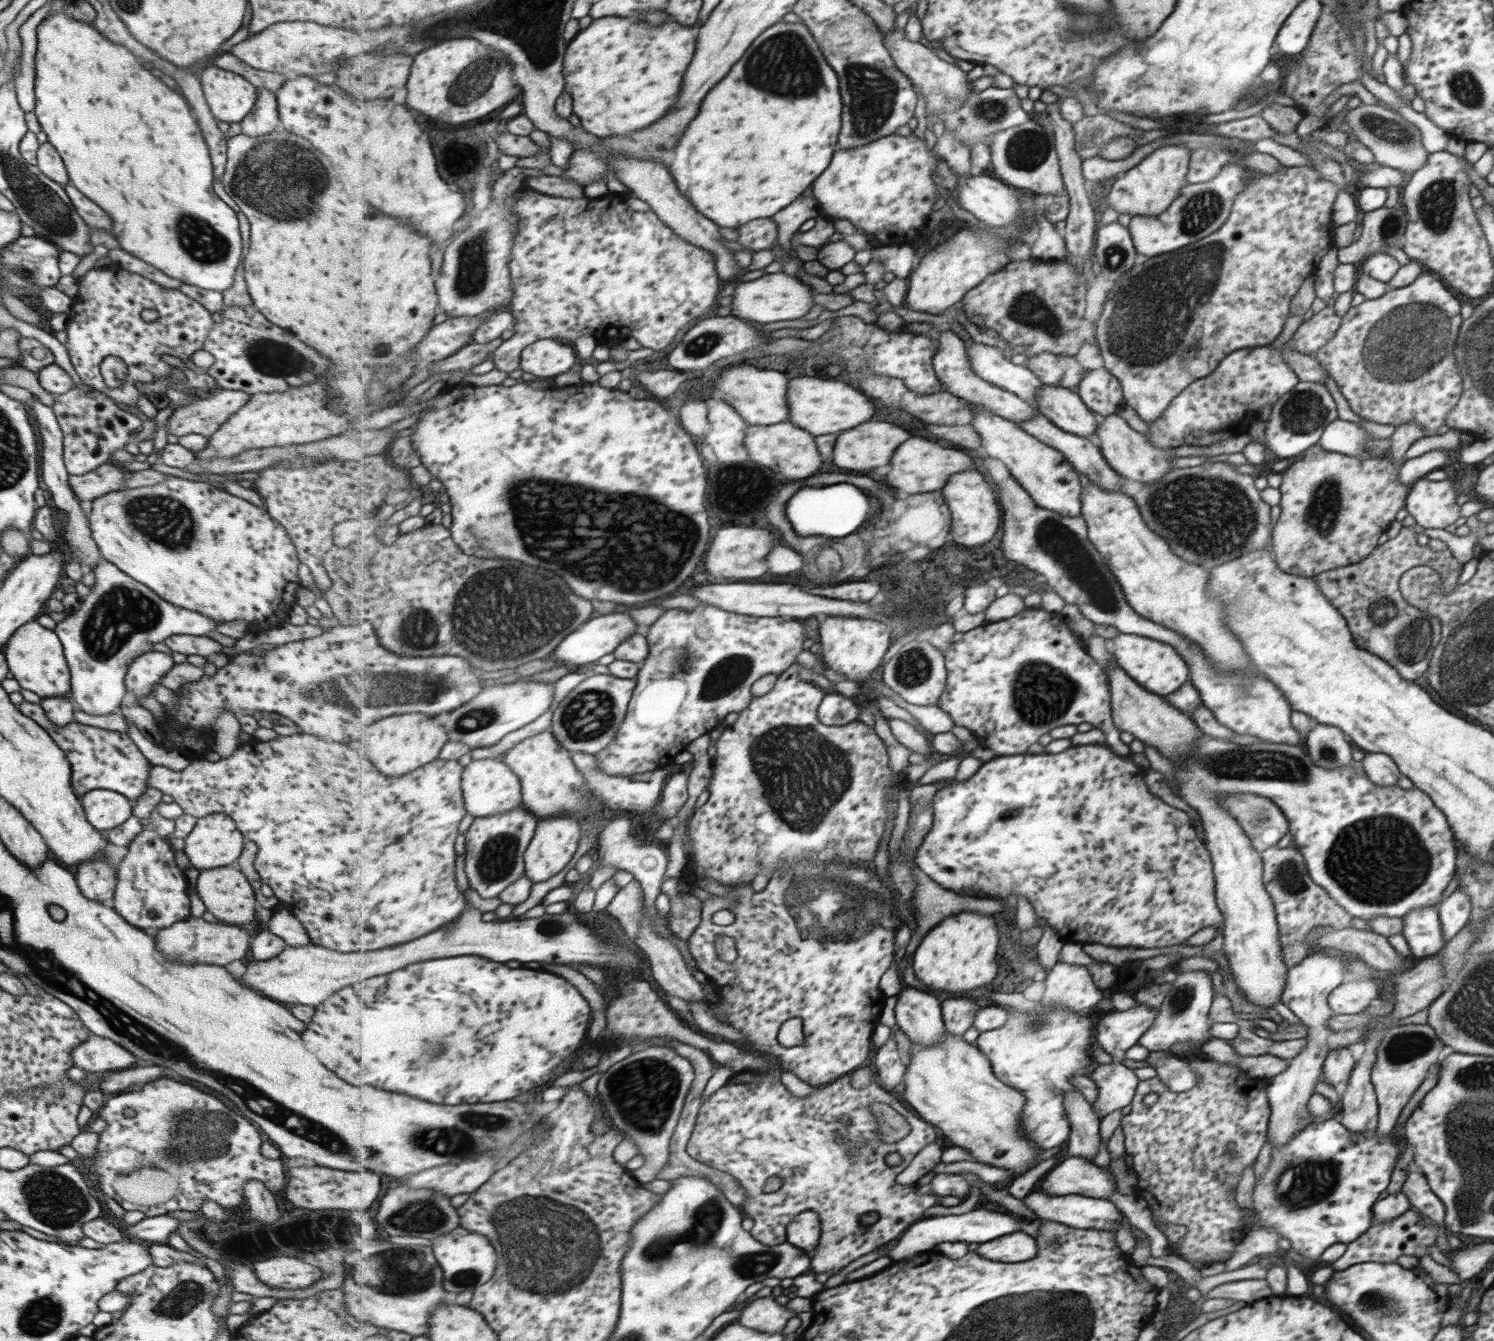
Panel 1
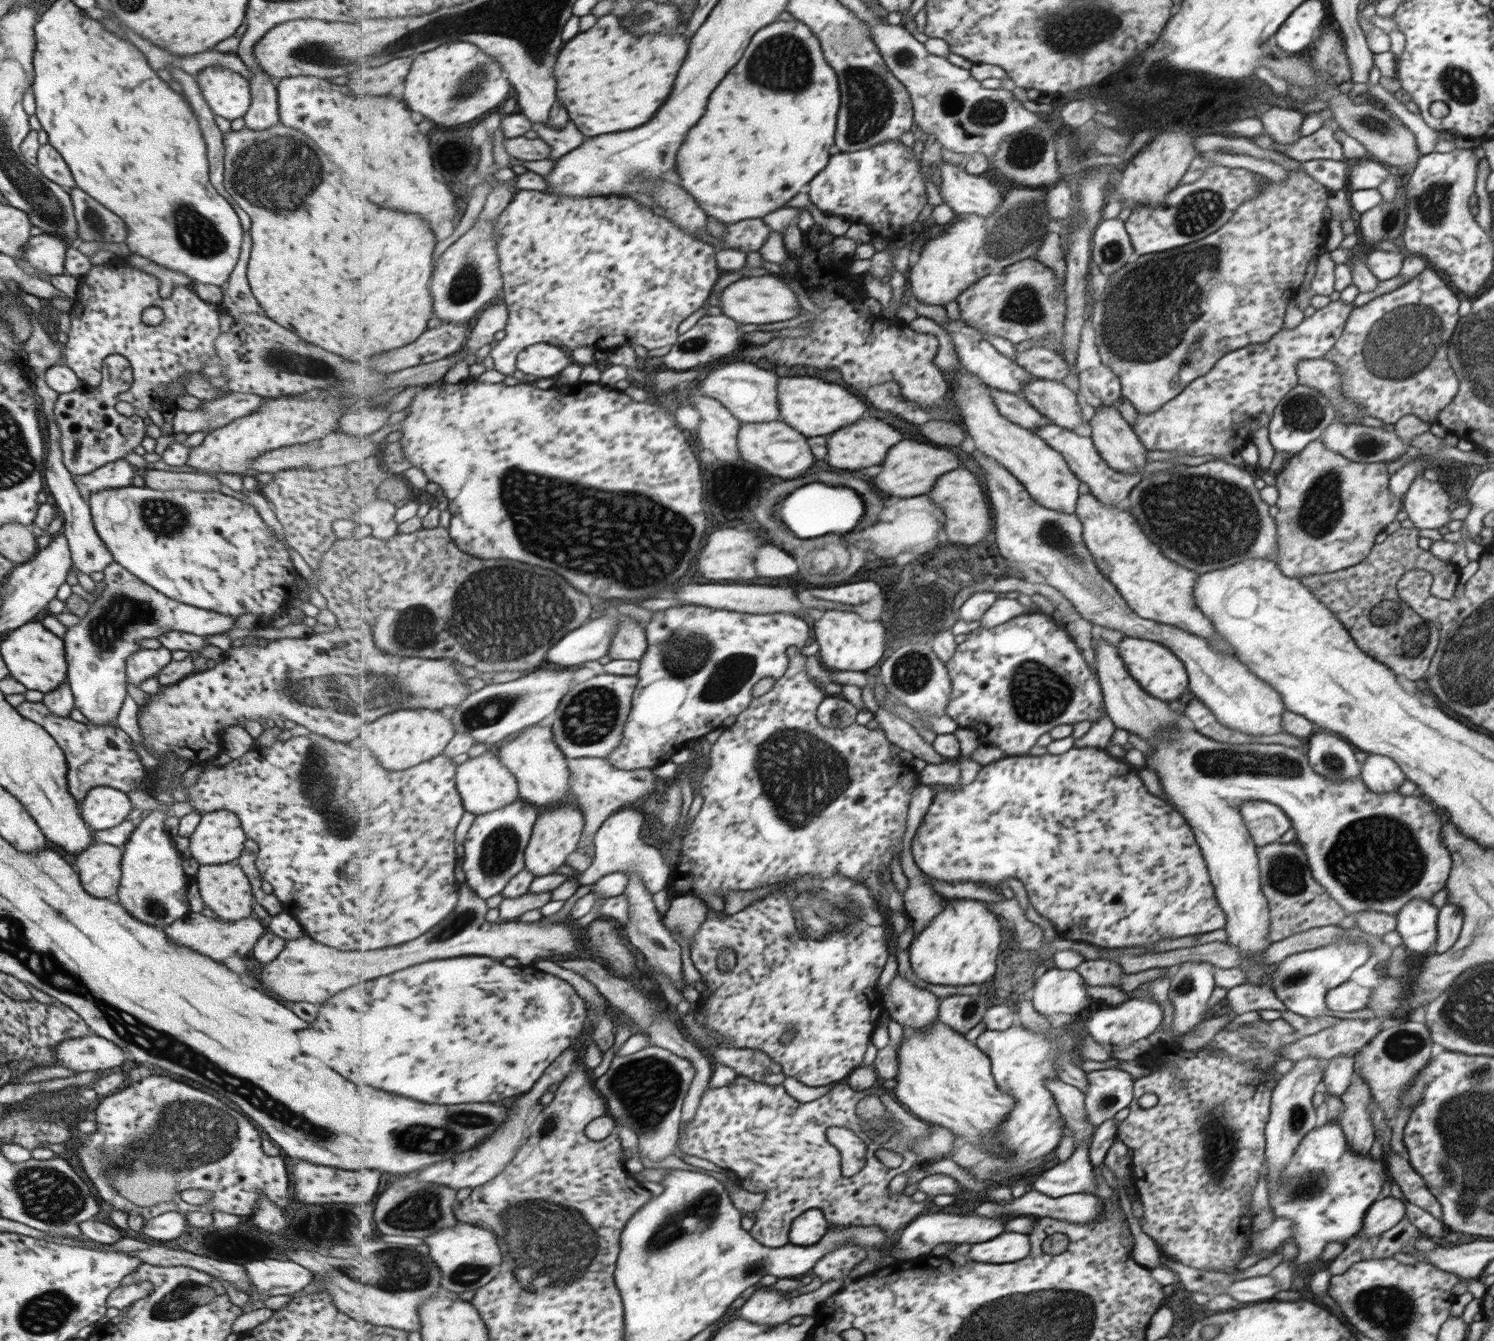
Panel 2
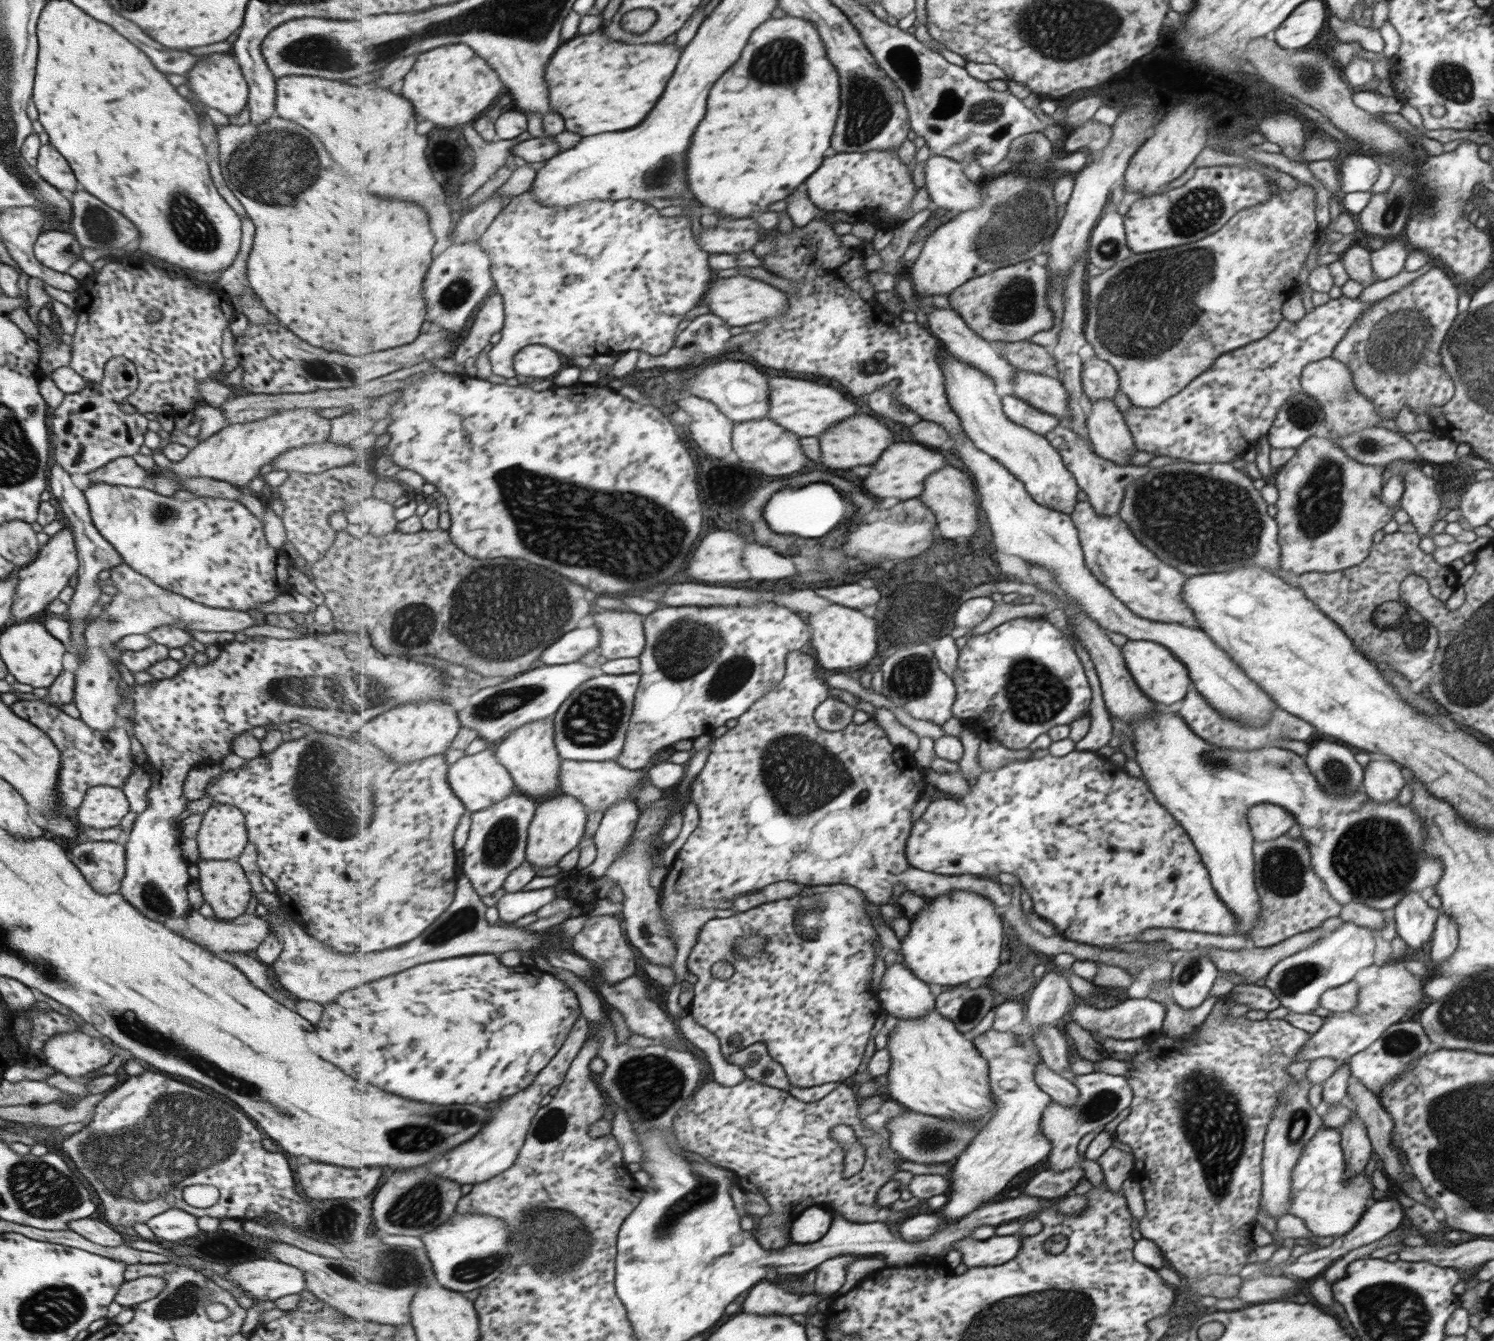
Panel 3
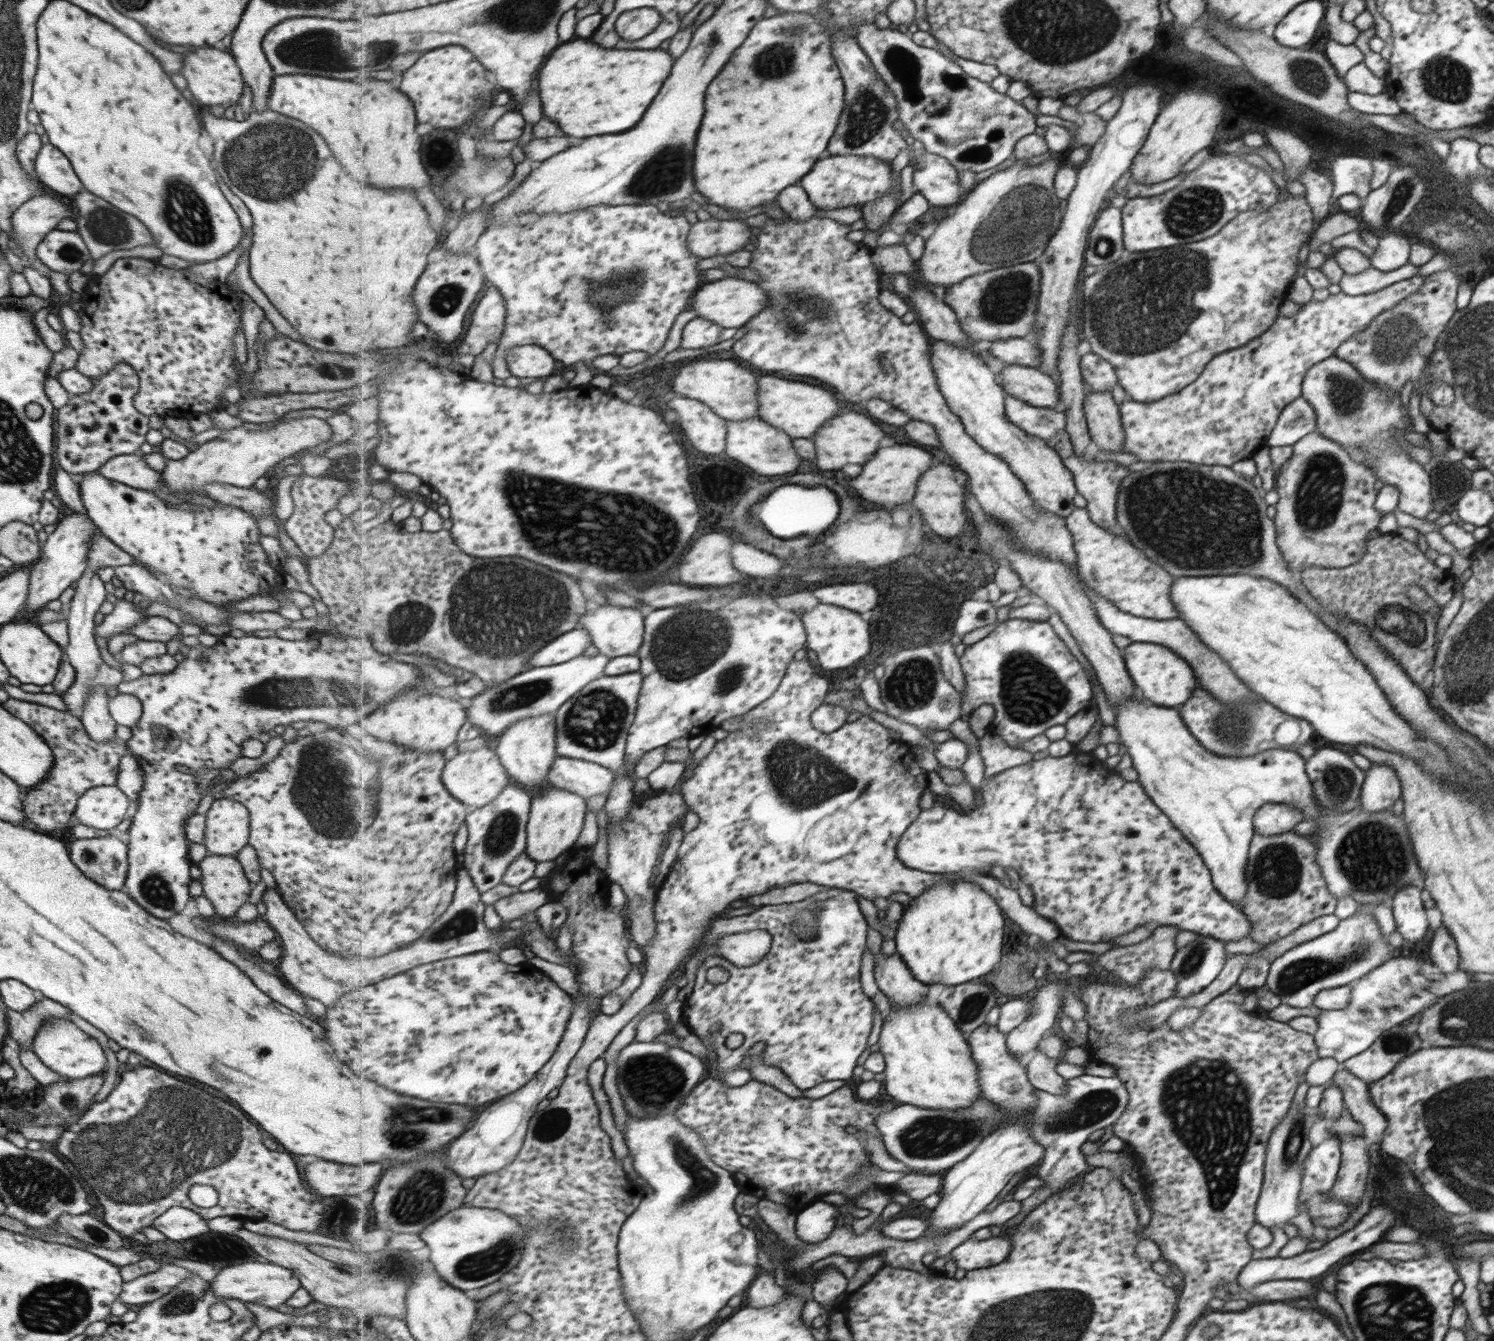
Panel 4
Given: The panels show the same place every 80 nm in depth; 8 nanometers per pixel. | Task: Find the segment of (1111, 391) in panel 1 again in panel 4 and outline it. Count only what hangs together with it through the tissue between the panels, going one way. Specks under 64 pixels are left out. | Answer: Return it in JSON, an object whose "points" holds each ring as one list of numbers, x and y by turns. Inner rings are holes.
{"points":[[1093,352,1080,356,1080,375,1091,391,1109,391,1116,383,1113,367]]}

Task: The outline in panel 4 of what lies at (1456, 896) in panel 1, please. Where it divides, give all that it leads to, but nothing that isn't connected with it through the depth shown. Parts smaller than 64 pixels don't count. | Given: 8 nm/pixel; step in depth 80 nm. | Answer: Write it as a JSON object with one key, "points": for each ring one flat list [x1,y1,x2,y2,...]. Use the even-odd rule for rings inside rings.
{"points":[[1442,924,1435,928,1427,954,1431,967,1438,968,1444,975,1457,971,1456,944]]}

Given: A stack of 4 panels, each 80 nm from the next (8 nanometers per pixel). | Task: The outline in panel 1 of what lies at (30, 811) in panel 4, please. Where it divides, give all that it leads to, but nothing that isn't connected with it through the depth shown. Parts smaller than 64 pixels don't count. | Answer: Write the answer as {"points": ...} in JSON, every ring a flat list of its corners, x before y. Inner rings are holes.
{"points":[[23,701,19,705,19,710,23,716,33,719,33,722,36,722,45,730,45,732,54,740,54,743,62,750,62,754,70,765,71,789,73,794,77,797,85,794,88,790,105,789,122,794,134,804,136,798,148,787,146,780,151,765,140,754,140,751,135,747,135,744,129,739,127,734,79,724,77,721,72,720,64,727,55,726,45,716,45,711,41,708,39,703,33,704,31,702]]}

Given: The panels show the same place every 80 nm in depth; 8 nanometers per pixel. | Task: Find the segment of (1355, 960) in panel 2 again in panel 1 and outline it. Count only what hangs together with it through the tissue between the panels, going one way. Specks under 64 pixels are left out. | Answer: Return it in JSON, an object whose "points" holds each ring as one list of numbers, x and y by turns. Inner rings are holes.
{"points":[[1308,954,1295,966,1289,966,1288,985,1281,997,1281,1003,1287,1007,1303,1026,1307,1026,1306,1045,1294,1056,1284,1071,1269,1078,1267,1098,1271,1104,1272,1114,1269,1117,1268,1137,1272,1148,1283,1146,1294,1134,1305,1128,1315,1117,1308,1111,1307,1101,1314,1094,1313,1088,1321,1078,1322,1064,1327,1056,1327,1038,1331,1031,1327,1029,1327,1020,1333,1016,1326,1004,1329,992,1345,981,1348,960,1325,954]]}

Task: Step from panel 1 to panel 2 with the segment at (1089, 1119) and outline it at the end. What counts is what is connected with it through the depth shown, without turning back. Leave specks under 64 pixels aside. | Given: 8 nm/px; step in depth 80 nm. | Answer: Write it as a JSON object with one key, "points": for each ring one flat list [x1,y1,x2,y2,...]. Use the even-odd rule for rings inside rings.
{"points":[[1047,1079,1044,1082,1044,1087,1053,1095,1053,1101,1055,1101,1059,1114,1065,1118,1065,1124,1074,1132,1073,1151,1081,1143,1085,1143,1088,1147,1095,1126,1085,1120,1084,1094,1081,1093,1081,1090,1063,1083,1059,1079]]}

